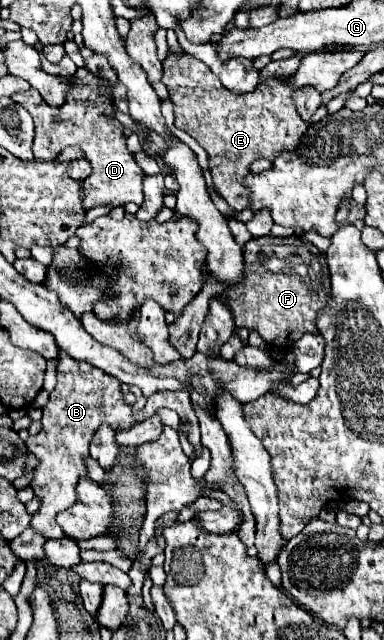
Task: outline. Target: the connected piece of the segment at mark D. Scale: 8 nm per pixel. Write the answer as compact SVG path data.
M34 88L24 92L24 104L22 104L34 118L36 124L36 136L32 144L32 152L36 160L54 160L66 146L76 144L82 148L84 156L92 164L92 174L84 182L84 208L94 206L124 206L128 202L142 204L142 180L144 172L136 164L134 156L126 148L126 136L124 126L116 120L116 106L114 98L106 96L100 104L92 104L88 108L88 102L84 106L66 106L62 108L50 108L39 92Z

